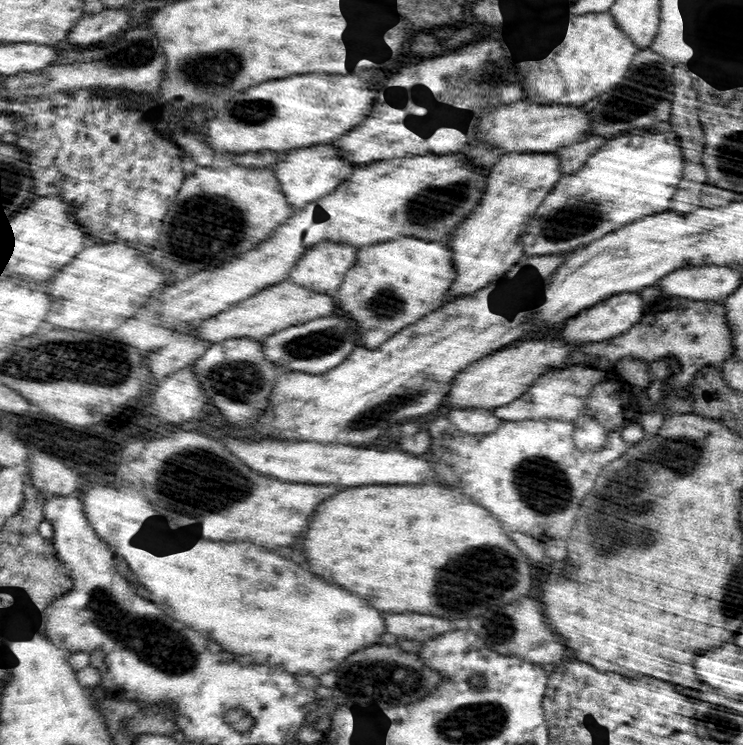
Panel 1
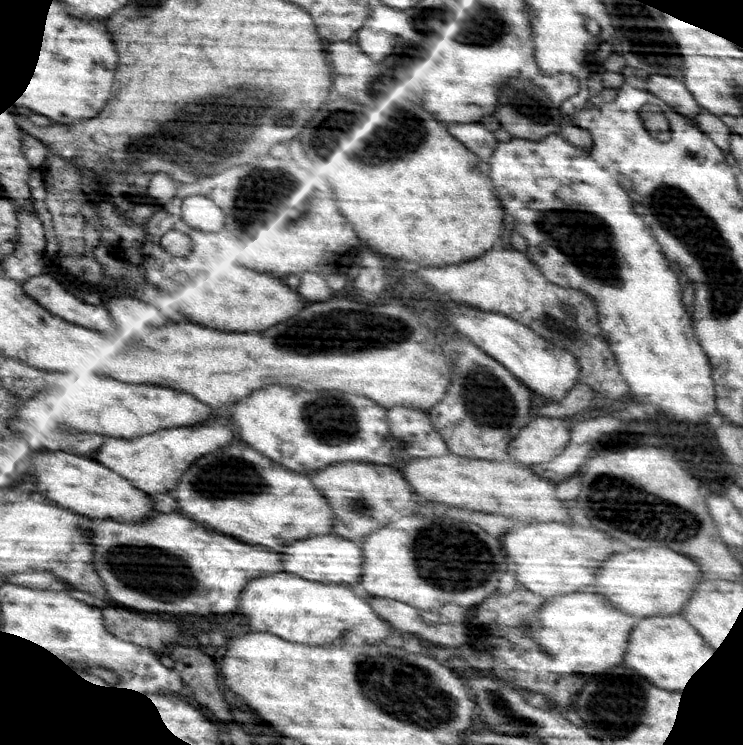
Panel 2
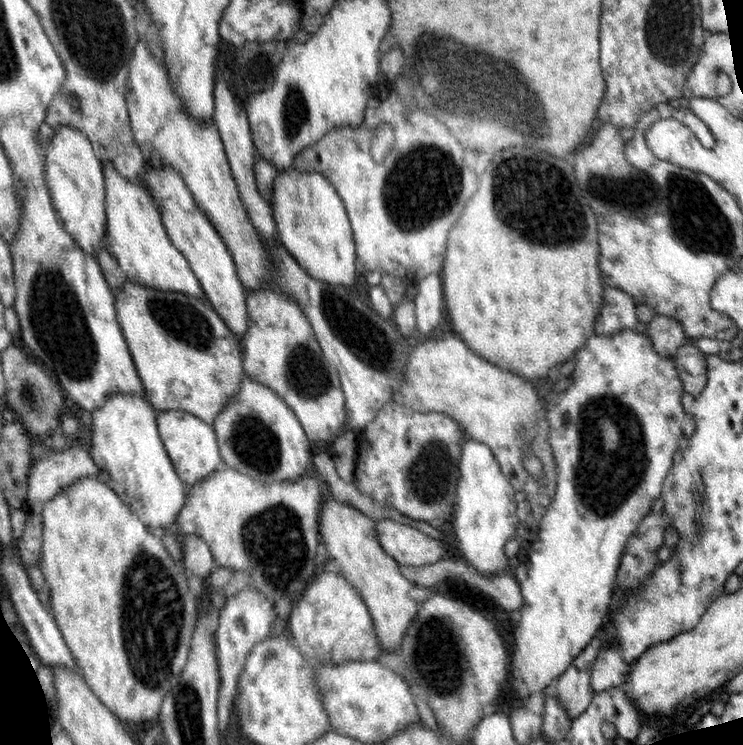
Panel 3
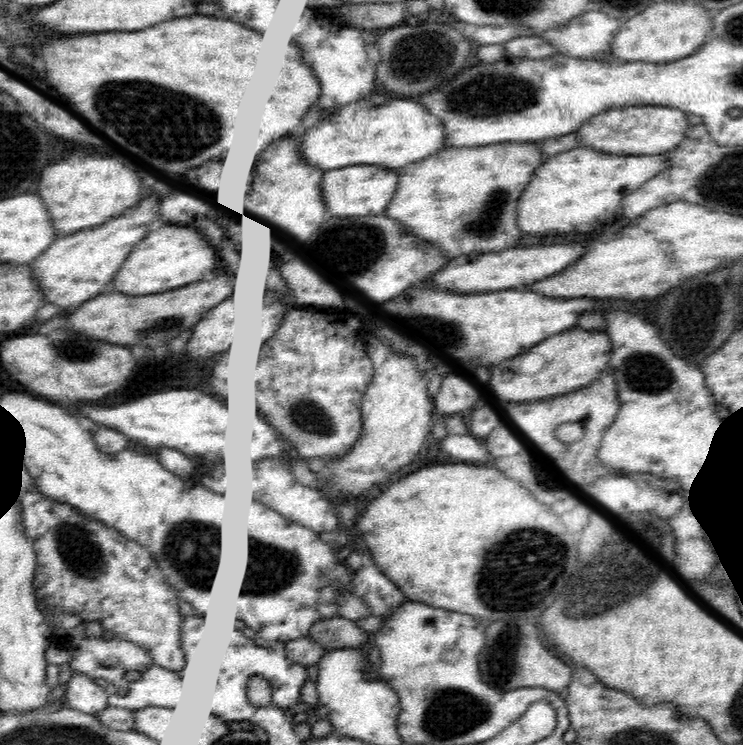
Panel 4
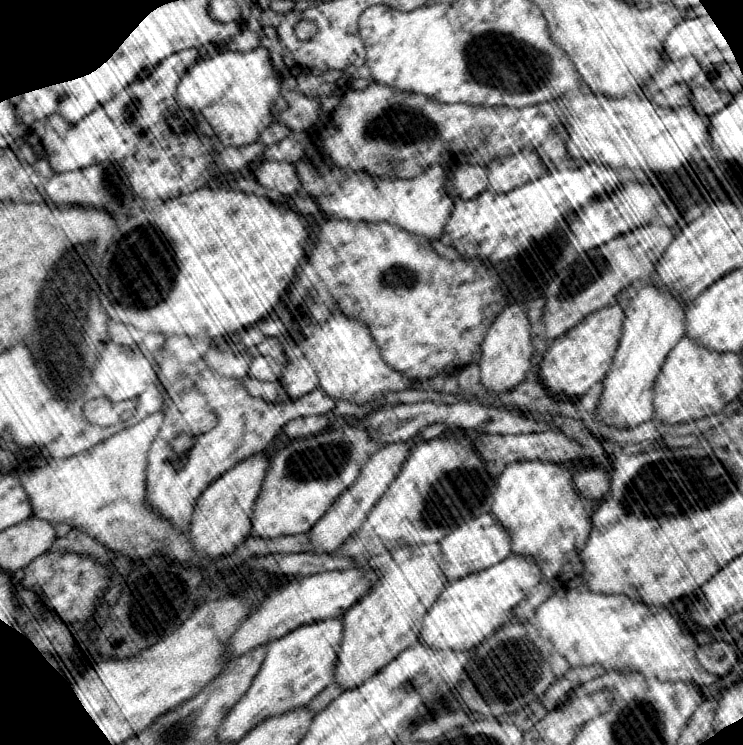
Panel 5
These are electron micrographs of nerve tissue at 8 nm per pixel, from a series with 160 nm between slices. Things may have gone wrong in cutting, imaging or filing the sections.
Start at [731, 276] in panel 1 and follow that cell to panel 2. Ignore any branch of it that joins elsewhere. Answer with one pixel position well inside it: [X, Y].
[59, 301]

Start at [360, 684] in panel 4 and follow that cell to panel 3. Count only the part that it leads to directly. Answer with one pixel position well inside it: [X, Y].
[742, 294]

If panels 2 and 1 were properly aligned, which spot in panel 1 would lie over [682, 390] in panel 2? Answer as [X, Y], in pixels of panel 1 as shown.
[93, 486]

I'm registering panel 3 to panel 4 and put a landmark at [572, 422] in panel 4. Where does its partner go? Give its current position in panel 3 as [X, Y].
[349, 178]

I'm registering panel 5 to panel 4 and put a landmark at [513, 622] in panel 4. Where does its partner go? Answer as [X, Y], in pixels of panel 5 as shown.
[129, 218]

